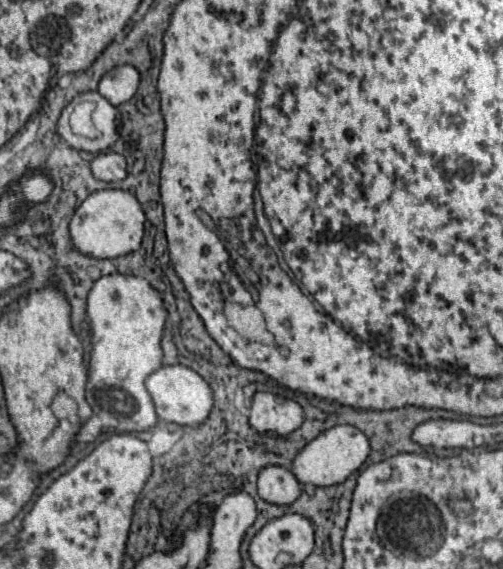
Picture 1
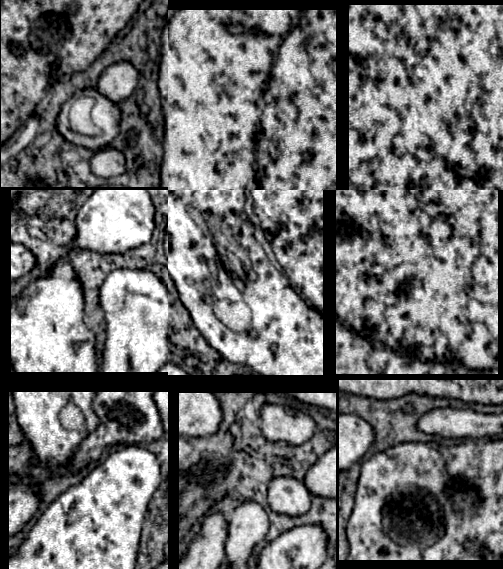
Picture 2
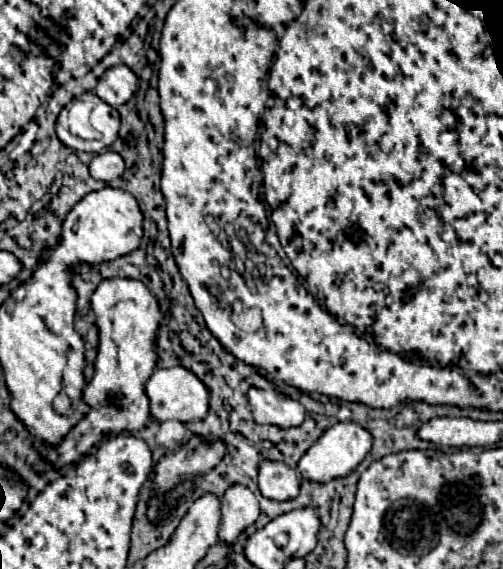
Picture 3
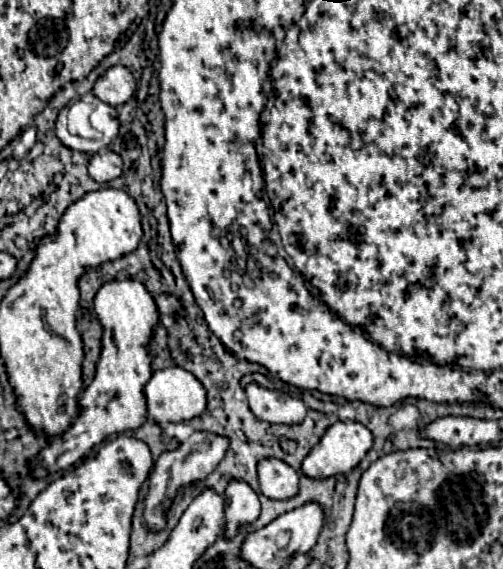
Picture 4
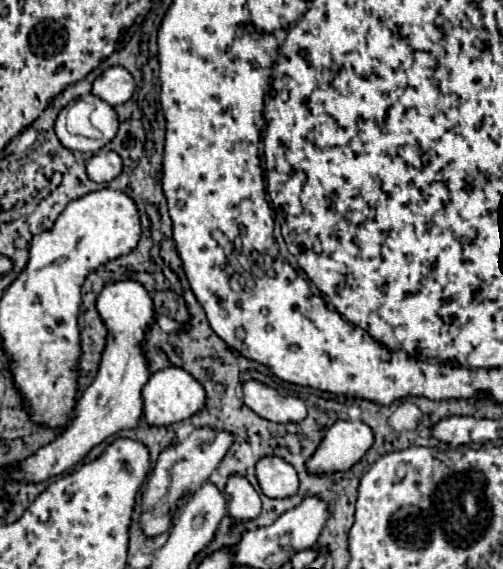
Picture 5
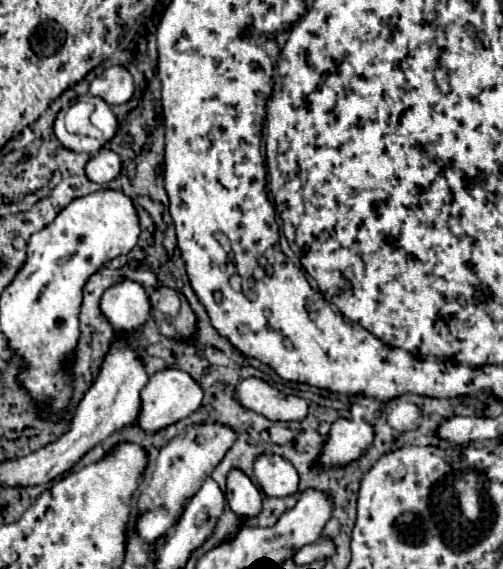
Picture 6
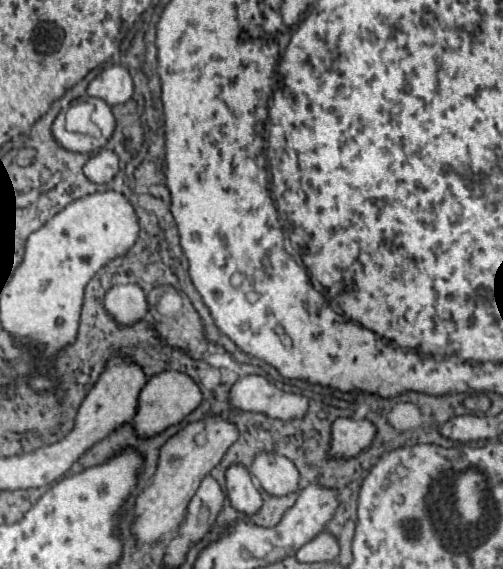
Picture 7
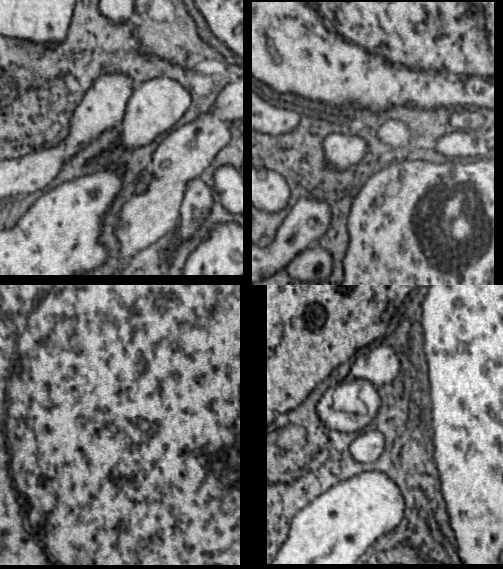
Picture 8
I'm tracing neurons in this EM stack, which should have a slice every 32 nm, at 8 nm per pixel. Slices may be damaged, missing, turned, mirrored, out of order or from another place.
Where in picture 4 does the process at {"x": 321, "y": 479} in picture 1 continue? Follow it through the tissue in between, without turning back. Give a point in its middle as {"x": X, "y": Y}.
{"x": 345, "y": 444}

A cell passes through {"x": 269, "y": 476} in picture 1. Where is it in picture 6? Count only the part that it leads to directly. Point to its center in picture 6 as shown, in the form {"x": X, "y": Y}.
{"x": 278, "y": 478}

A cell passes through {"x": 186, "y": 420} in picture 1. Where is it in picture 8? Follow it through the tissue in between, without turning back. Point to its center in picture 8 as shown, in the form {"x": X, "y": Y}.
{"x": 161, "y": 103}

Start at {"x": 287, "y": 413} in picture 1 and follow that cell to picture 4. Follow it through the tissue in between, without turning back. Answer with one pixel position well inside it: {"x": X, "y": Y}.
{"x": 269, "y": 407}

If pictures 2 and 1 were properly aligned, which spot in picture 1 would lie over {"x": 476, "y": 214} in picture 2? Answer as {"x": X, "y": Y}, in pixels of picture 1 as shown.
{"x": 481, "y": 220}

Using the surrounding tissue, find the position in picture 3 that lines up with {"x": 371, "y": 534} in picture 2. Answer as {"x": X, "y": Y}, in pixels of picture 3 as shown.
{"x": 368, "y": 544}

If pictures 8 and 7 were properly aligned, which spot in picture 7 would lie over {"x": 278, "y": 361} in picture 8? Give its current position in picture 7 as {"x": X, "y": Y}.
{"x": 11, "y": 82}

